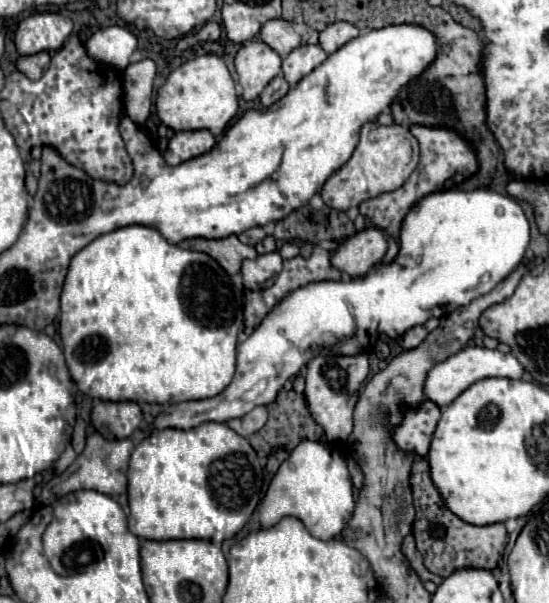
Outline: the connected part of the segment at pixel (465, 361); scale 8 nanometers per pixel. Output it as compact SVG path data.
M464 347L462 351L450 355L450 359L446 359L430 369L430 375L426 377L424 397L442 409L446 405L450 405L464 389L468 389L472 383L476 383L480 379L486 379L486 377L520 379L522 373L524 373L524 369L512 353L500 353L498 349L486 349L486 347Z

